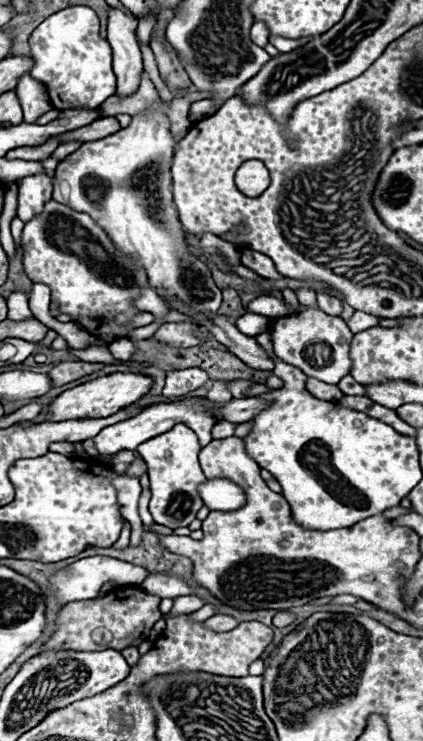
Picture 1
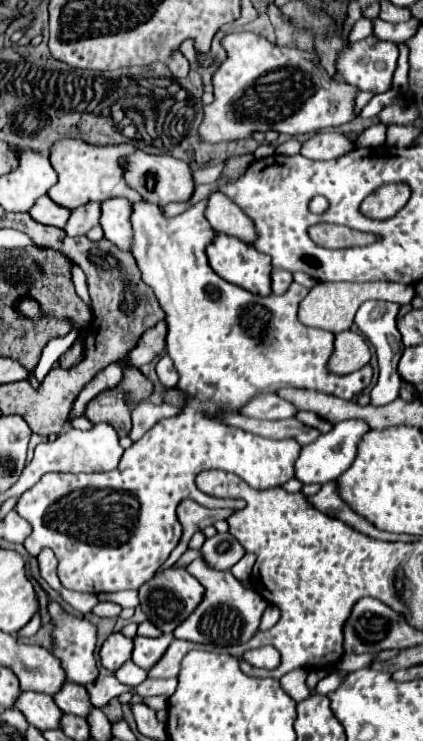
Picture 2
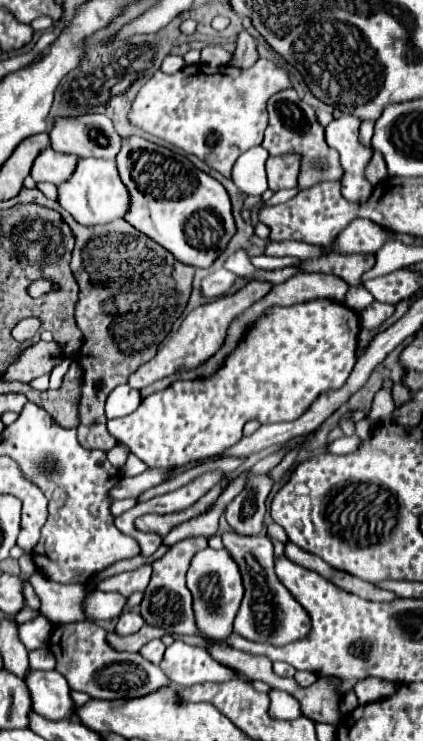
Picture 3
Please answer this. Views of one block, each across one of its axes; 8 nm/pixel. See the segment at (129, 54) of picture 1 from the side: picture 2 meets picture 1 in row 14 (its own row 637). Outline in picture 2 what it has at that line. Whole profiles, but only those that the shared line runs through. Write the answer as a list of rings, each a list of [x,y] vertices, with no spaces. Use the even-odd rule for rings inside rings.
[[[112,632],[112,634],[108,636],[108,640],[106,640],[106,642],[102,644],[102,648],[100,648],[102,666],[108,668],[110,672],[116,672],[124,662],[130,660],[132,648],[134,648],[132,638],[126,638],[126,636],[120,634],[120,632]]]

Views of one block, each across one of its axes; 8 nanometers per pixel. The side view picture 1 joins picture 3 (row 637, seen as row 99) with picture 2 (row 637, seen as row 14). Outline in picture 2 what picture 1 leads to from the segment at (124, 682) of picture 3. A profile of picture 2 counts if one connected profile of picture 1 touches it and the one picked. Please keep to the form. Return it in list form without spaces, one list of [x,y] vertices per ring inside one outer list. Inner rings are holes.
[[[48,602],[48,614],[50,614],[50,622],[52,622],[52,632],[50,632],[52,650],[50,652],[60,660],[62,668],[66,668],[66,680],[82,684],[82,686],[88,682],[94,682],[98,678],[98,666],[96,666],[96,658],[94,658],[96,626],[86,618],[78,618],[78,616],[64,612],[58,602]]]

